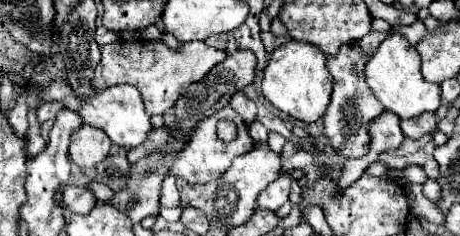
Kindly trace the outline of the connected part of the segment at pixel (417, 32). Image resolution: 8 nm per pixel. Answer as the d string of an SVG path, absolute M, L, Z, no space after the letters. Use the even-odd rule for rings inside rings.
M416 21L416 23L410 25L410 27L398 27L398 29L394 29L394 31L402 33L402 35L412 35L412 45L416 45L416 43L426 35L426 27L424 27L422 21Z

